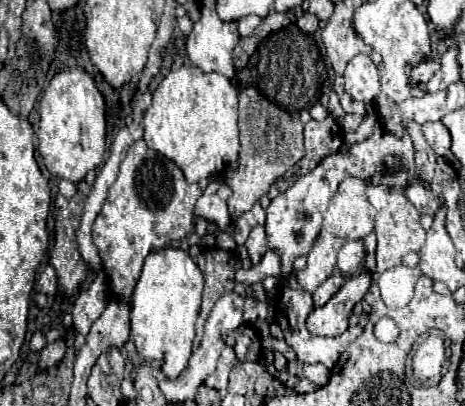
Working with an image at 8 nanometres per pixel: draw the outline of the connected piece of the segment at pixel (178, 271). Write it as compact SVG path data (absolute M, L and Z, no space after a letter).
M162 249L146 257L130 305L130 337L144 361L162 361L166 379L176 379L188 365L194 341L194 323L200 311L204 277L192 257L182 249Z

